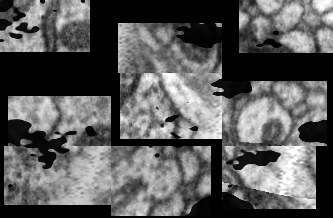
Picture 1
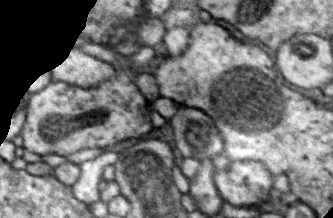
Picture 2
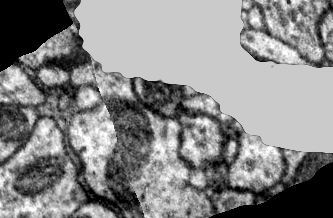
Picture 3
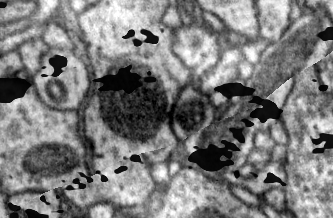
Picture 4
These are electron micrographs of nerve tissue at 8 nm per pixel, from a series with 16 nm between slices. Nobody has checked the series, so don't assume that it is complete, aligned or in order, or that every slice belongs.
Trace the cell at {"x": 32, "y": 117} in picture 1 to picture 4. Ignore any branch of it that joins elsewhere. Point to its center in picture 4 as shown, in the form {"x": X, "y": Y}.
{"x": 196, "y": 47}

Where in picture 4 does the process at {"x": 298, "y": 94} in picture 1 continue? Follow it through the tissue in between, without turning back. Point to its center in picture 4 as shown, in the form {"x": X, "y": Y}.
{"x": 30, "y": 53}

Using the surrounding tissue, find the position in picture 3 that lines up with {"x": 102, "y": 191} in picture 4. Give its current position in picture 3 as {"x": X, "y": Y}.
{"x": 101, "y": 114}

